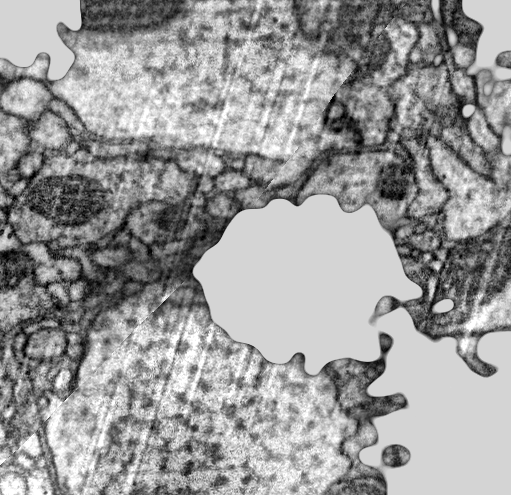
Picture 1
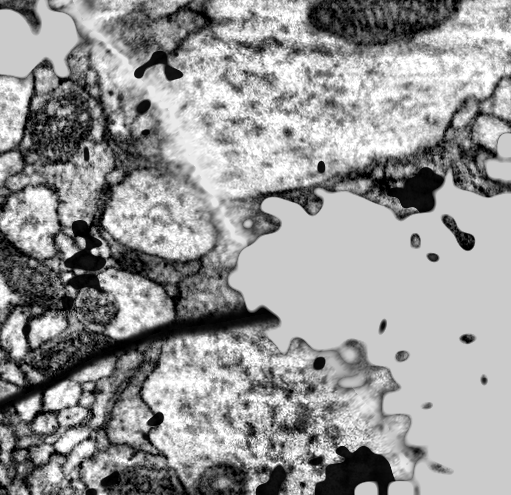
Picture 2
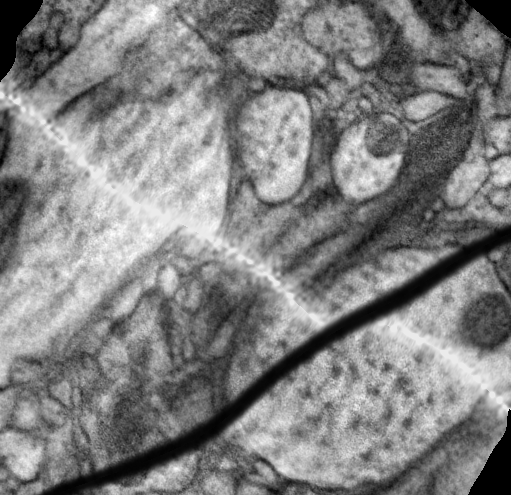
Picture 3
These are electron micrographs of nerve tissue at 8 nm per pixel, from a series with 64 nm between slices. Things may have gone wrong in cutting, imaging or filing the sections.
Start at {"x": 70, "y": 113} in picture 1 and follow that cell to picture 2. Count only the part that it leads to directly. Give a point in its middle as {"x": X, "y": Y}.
{"x": 462, "y": 118}

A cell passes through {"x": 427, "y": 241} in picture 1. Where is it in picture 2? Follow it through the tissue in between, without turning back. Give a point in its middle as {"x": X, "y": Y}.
{"x": 67, "y": 251}

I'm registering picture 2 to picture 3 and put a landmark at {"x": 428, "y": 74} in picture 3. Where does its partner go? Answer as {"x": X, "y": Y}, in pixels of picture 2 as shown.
{"x": 21, "y": 310}

